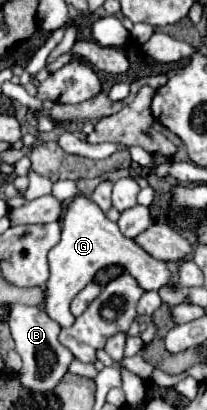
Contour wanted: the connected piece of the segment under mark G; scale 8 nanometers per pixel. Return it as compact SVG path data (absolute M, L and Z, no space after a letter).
M75 196L69 202L69 206L61 218L61 224L63 224L61 242L49 252L51 276L43 288L43 292L45 292L43 310L61 328L69 328L75 322L75 316L69 310L71 300L95 278L97 270L107 268L111 264L123 266L131 276L135 276L135 280L139 282L139 286L143 290L157 290L163 284L175 284L165 262L155 260L141 246L137 246L131 238L123 236L119 226L115 222L111 222L103 214L103 210L95 202L91 202L89 198Z

